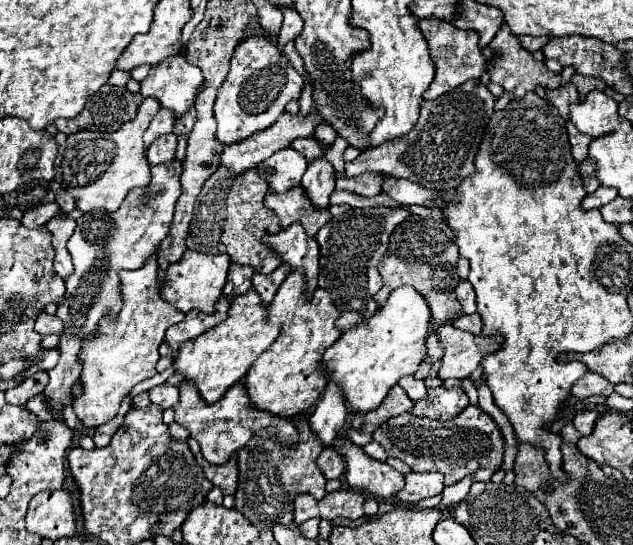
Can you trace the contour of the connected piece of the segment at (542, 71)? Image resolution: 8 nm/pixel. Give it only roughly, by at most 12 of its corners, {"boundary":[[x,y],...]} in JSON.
{"boundary":[[505,23],[483,49],[489,77],[515,99],[557,89],[559,73],[533,59]]}

